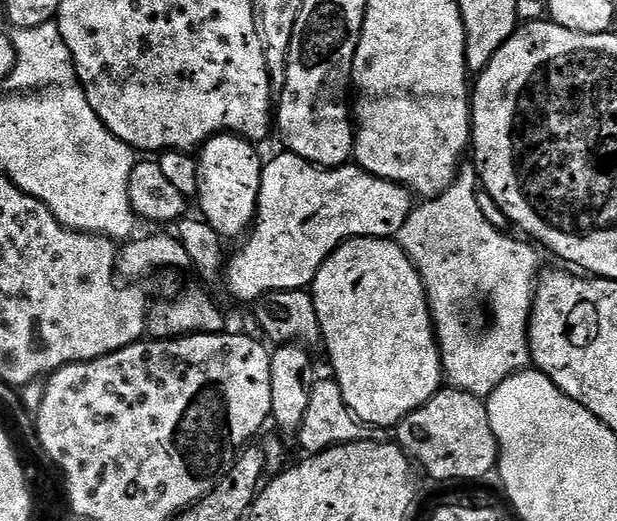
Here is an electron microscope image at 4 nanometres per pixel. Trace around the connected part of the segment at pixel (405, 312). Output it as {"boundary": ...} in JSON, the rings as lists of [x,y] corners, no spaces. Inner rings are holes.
{"boundary":[[[353,238],[351,242],[344,242],[316,271],[310,293],[316,315],[320,321],[320,336],[323,349],[328,349],[328,358],[332,361],[331,373],[342,388],[342,396],[348,407],[368,426],[396,427],[407,414],[414,412],[422,404],[426,404],[442,388],[445,381],[444,365],[440,363],[440,346],[436,343],[436,328],[432,324],[432,310],[428,307],[428,297],[424,291],[424,281],[408,255],[395,241],[387,238]]]}

